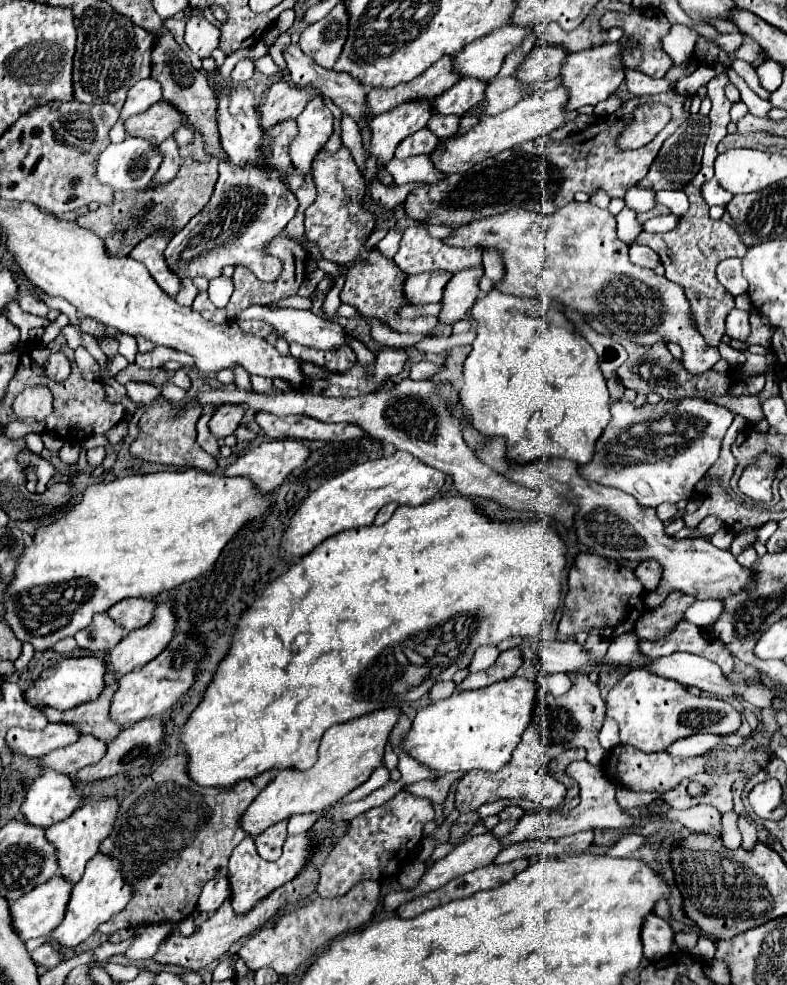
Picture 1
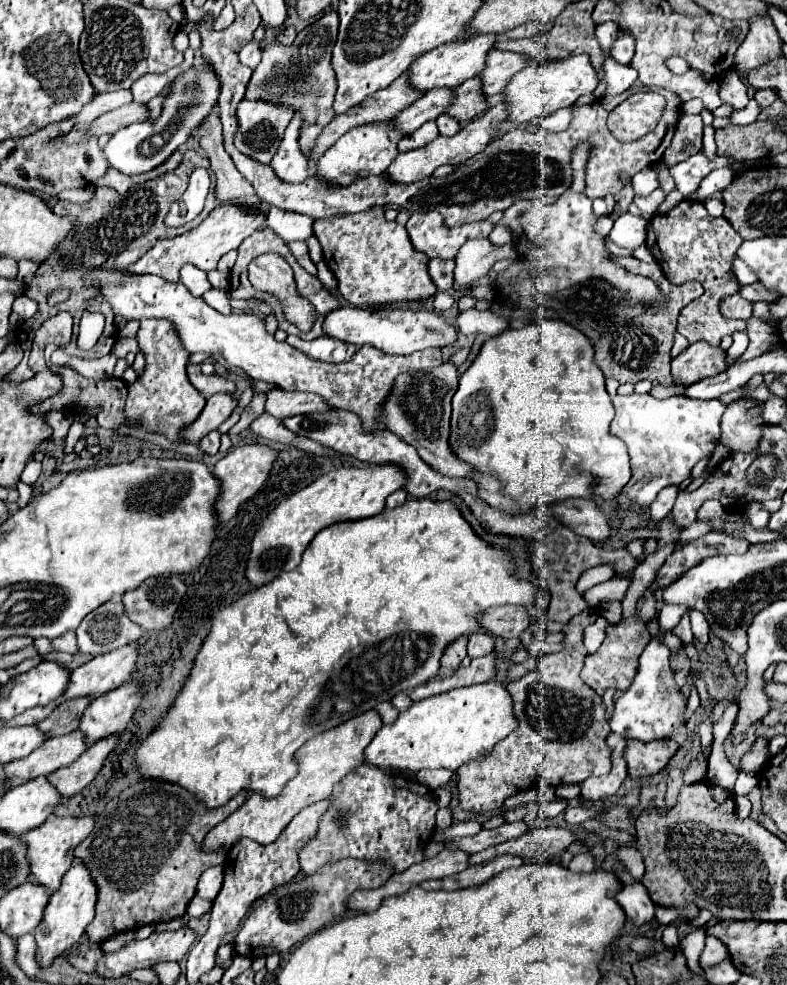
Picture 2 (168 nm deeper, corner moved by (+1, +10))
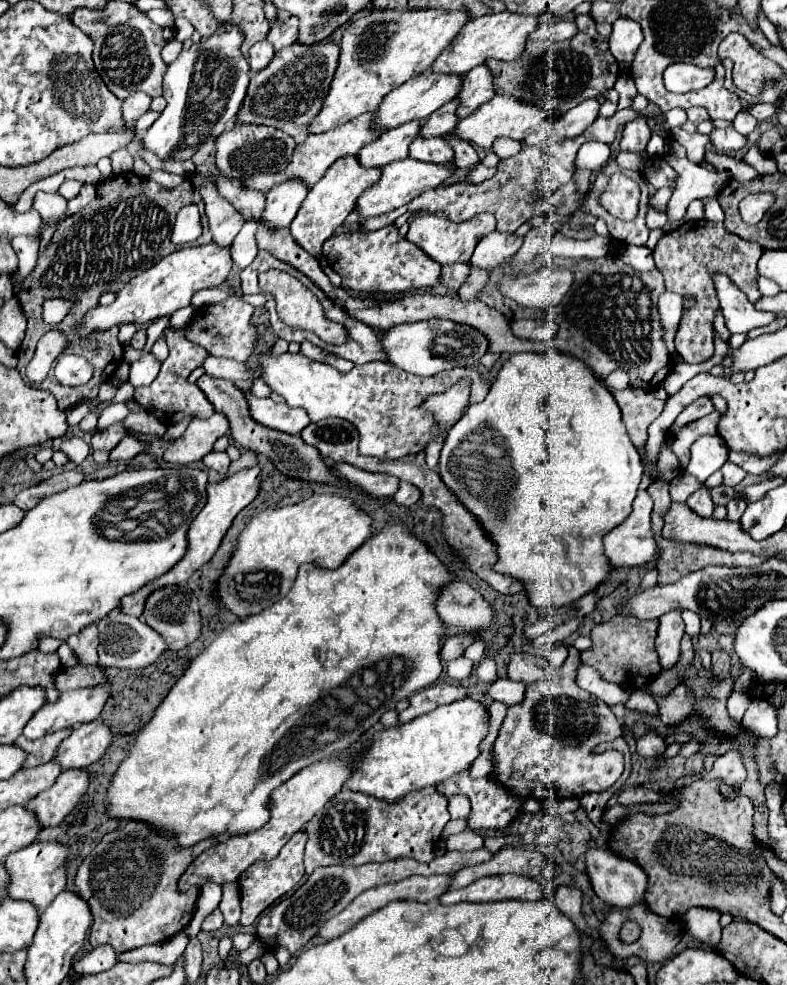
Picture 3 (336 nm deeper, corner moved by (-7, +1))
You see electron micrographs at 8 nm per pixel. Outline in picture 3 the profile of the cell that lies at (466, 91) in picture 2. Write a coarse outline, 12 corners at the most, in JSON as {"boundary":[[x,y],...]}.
{"boundary":[[458,98],[422,124],[420,136],[444,136],[460,122]]}

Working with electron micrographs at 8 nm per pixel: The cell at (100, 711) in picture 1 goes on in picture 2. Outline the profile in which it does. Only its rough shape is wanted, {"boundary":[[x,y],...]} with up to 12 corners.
{"boundary":[[92,699],[66,701],[38,725],[48,737],[78,729]]}

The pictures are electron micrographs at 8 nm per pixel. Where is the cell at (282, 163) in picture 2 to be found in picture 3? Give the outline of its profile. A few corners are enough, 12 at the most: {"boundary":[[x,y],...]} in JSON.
{"boundary":[[290,178],[266,194],[262,220],[290,226],[308,184]]}

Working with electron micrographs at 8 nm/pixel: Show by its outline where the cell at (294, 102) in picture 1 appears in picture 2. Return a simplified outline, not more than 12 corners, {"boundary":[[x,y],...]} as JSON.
{"boundary":[[240,101],[236,149],[268,165],[292,109]]}

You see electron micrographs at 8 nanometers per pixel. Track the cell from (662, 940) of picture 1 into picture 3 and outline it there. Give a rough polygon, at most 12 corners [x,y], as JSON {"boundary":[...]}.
{"boundary":[[588,844],[586,874],[608,906],[644,902],[648,878]]}

